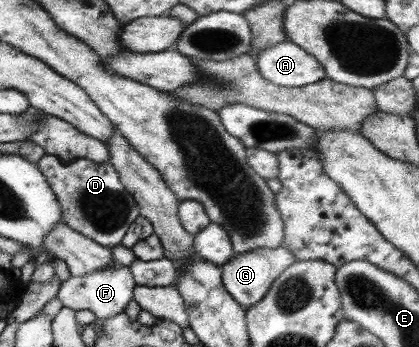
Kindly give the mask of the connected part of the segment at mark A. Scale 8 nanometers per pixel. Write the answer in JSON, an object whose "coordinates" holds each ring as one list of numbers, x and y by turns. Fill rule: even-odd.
{"coordinates":[[287,39,259,51,255,64,263,80,276,87,305,87,325,78,317,60]]}

